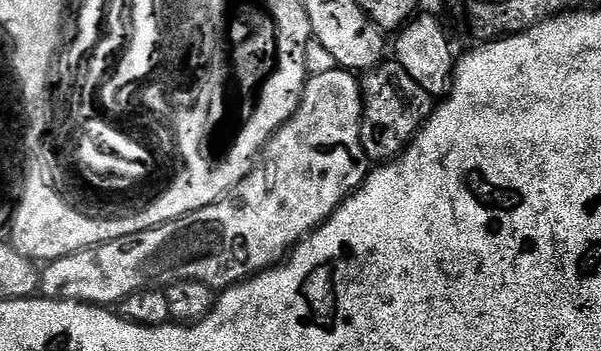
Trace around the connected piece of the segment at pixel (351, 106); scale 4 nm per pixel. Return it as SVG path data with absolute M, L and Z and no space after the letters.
M339 67L327 70L325 74L310 75L306 79L305 90L301 95L301 101L295 110L295 114L275 135L268 137L265 148L262 149L260 157L250 170L250 173L222 196L221 199L217 200L213 205L203 206L202 209L195 210L193 213L187 213L186 216L180 217L178 220L169 221L165 225L143 230L142 233L127 234L126 237L115 238L114 241L103 242L101 245L95 245L93 248L79 250L77 253L67 254L66 257L61 257L58 260L48 261L39 272L40 295L46 300L78 300L84 304L100 304L102 306L120 305L121 300L127 298L125 292L129 294L129 288L134 288L133 280L137 280L137 268L141 268L141 264L145 264L145 260L149 260L149 256L153 256L153 252L157 252L157 248L165 248L165 244L173 244L173 248L177 248L177 252L201 252L201 256L205 256L205 260L197 260L197 264L189 264L189 256L185 256L185 264L181 264L181 272L185 272L185 276L201 276L199 282L203 282L211 289L220 290L221 288L221 290L228 290L232 284L240 284L241 281L248 280L251 276L256 276L258 272L266 272L269 268L280 264L286 256L292 253L301 240L310 236L323 222L327 222L327 218L331 218L334 210L349 197L349 193L355 191L364 182L365 177L369 175L370 171L371 164L370 161L365 159L365 151L361 141L360 79L350 72L348 68Z

